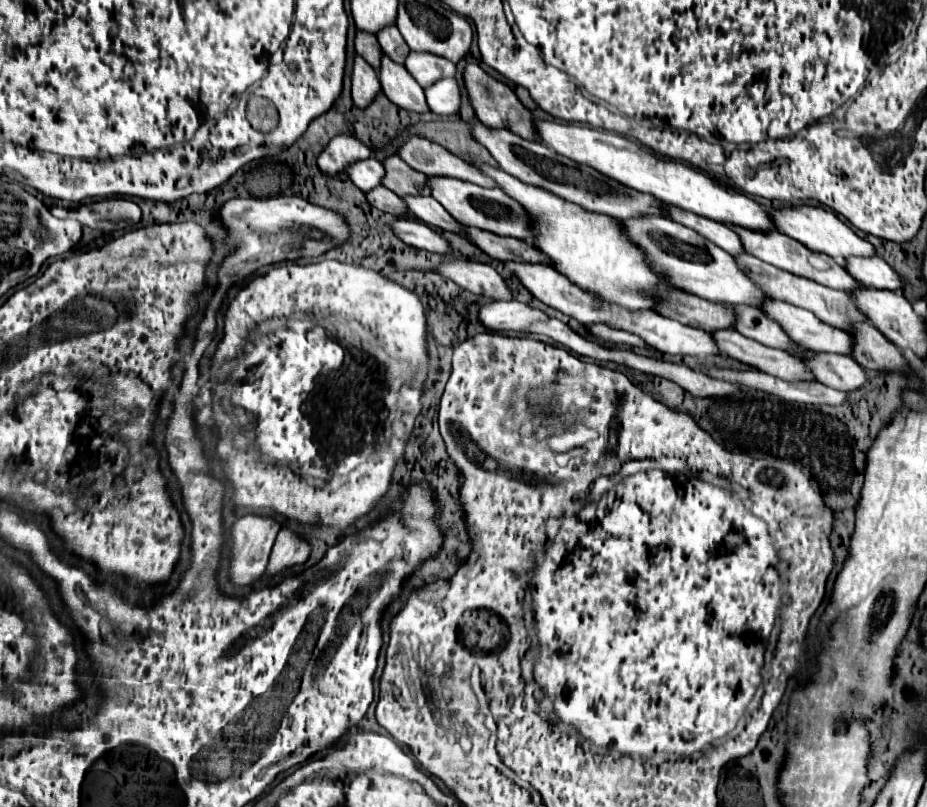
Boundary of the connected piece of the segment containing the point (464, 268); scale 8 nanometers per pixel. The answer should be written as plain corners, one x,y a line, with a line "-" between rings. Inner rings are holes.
456,258
438,264
436,270
446,280
452,280
454,284
472,294
480,294
492,300
512,300
512,292
508,290
506,282
490,264

